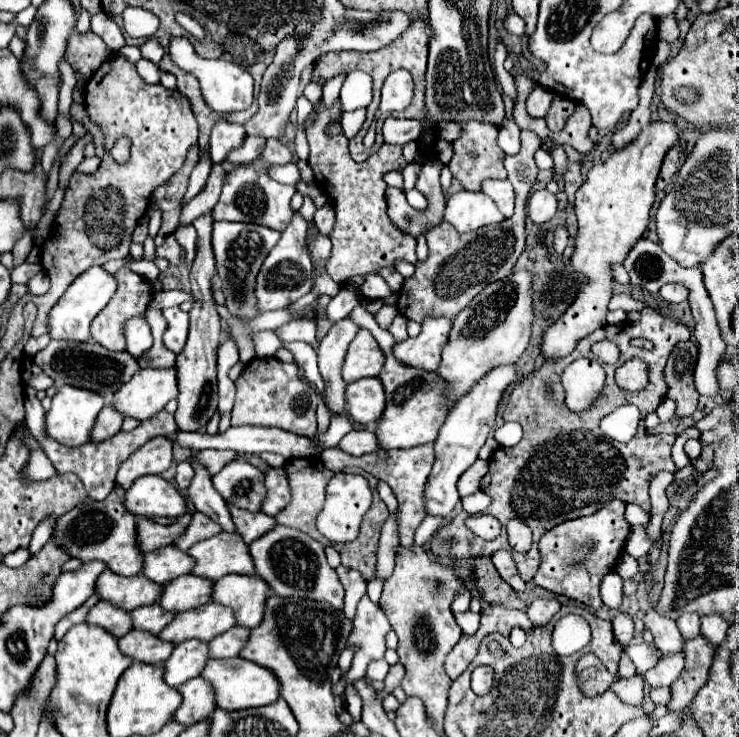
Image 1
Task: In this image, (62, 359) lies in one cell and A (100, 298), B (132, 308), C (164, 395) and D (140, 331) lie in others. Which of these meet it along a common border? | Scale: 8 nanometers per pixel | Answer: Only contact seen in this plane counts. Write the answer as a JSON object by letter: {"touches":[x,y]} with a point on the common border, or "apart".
{"A":{"touches":[71,340]},"B":{"touches":[107,348]},"C":{"touches":[121,386]},"D":{"touches":[132,355]}}

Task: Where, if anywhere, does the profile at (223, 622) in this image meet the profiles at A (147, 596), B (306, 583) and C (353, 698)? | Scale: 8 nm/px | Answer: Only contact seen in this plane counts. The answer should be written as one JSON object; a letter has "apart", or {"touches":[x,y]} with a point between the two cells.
{"A":"apart","B":"apart","C":"apart"}

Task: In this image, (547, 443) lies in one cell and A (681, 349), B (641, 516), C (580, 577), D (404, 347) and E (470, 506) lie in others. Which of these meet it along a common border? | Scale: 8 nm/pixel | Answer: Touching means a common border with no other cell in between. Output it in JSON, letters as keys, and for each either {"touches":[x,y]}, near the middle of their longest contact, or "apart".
{"A":{"touches":[666,362]},"B":{"touches":[639,506]},"C":{"touches":[582,515]},"D":"apart","E":{"touches":[489,498]}}

